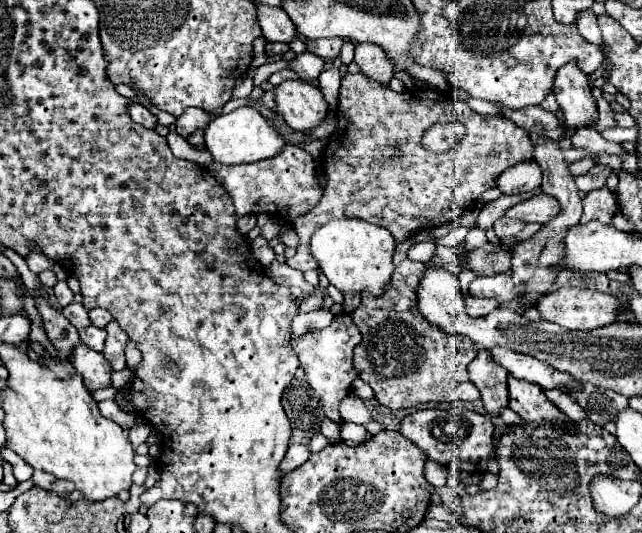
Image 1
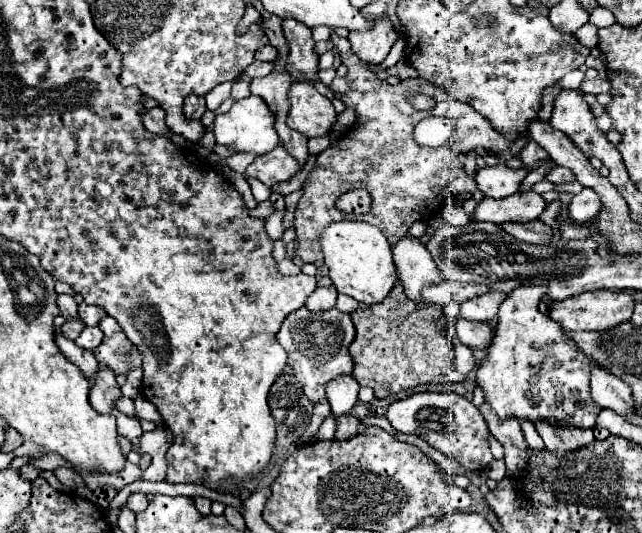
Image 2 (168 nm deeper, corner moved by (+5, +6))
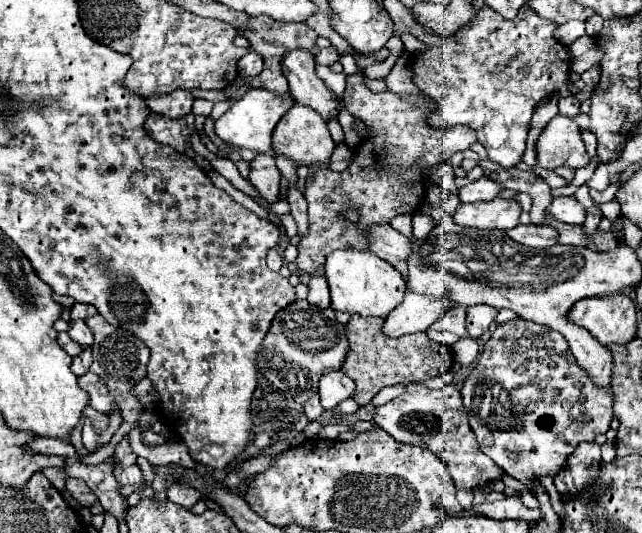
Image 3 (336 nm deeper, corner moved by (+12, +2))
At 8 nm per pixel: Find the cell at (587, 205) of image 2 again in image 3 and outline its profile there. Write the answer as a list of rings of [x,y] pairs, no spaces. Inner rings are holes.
[[[556,197],[548,209],[558,221],[582,225],[586,219],[586,209],[582,203],[578,203],[576,197]]]

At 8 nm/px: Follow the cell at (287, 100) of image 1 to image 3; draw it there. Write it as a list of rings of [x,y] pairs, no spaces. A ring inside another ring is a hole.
[[[294,103],[294,107],[280,119],[272,135],[272,145],[276,153],[288,155],[296,165],[312,165],[312,163],[328,161],[336,147],[322,115],[318,115],[312,107],[302,105],[302,103]]]

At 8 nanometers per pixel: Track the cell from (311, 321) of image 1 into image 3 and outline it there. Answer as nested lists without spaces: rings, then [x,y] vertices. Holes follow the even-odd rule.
[[[320,275],[320,277],[312,277],[310,283],[308,283],[308,303],[314,305],[314,307],[320,307],[320,309],[328,309],[330,307],[330,291],[328,291],[328,283],[326,283],[326,277]]]

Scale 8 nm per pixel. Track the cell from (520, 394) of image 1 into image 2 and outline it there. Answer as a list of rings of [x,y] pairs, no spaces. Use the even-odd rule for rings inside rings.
[[[535,423],[539,435],[543,437],[547,449],[555,453],[555,457],[567,457],[571,451],[577,451],[579,447],[587,447],[591,441],[595,441],[593,431],[567,427],[567,429],[553,429],[547,423]]]

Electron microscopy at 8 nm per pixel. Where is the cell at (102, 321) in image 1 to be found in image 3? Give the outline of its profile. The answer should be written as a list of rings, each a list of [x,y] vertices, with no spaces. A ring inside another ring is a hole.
[[[74,303],[70,317],[72,317],[72,319],[88,319],[88,317],[92,317],[92,315],[96,315],[96,313],[98,313],[98,311],[96,311],[96,307],[92,307],[92,305]]]

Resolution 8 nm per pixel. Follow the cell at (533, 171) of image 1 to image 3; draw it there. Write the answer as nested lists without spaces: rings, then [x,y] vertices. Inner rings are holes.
[[[480,177],[478,181],[472,181],[466,187],[460,187],[460,201],[462,203],[476,203],[476,201],[492,201],[498,197],[498,193],[502,191],[502,185],[488,179],[488,177]]]

